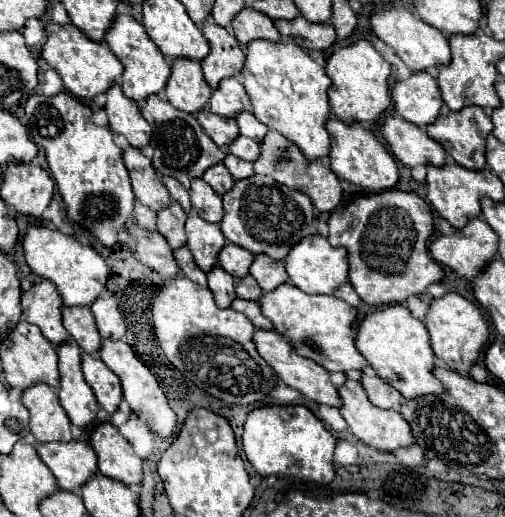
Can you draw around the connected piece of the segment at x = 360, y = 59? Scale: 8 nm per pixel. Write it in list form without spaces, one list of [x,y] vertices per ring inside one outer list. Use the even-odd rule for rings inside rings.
[[[357,41],[349,47],[341,47],[333,51],[333,55],[327,59],[325,67],[327,75],[331,77],[333,85],[329,89],[329,101],[333,115],[341,119],[343,123],[379,123],[381,115],[391,103],[391,93],[389,93],[389,75],[391,75],[391,65],[373,49],[369,41]]]

